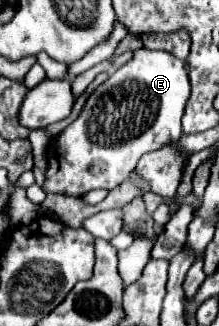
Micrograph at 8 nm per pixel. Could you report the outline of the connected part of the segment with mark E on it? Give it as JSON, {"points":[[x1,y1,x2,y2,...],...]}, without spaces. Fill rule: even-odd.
{"points":[[133,50,133,58,87,96,79,118,53,140,49,156,57,168,49,166,45,172,43,190,77,198,95,188,113,190,129,178,143,154,181,138,181,116,189,94,191,84,183,60,165,50]]}

